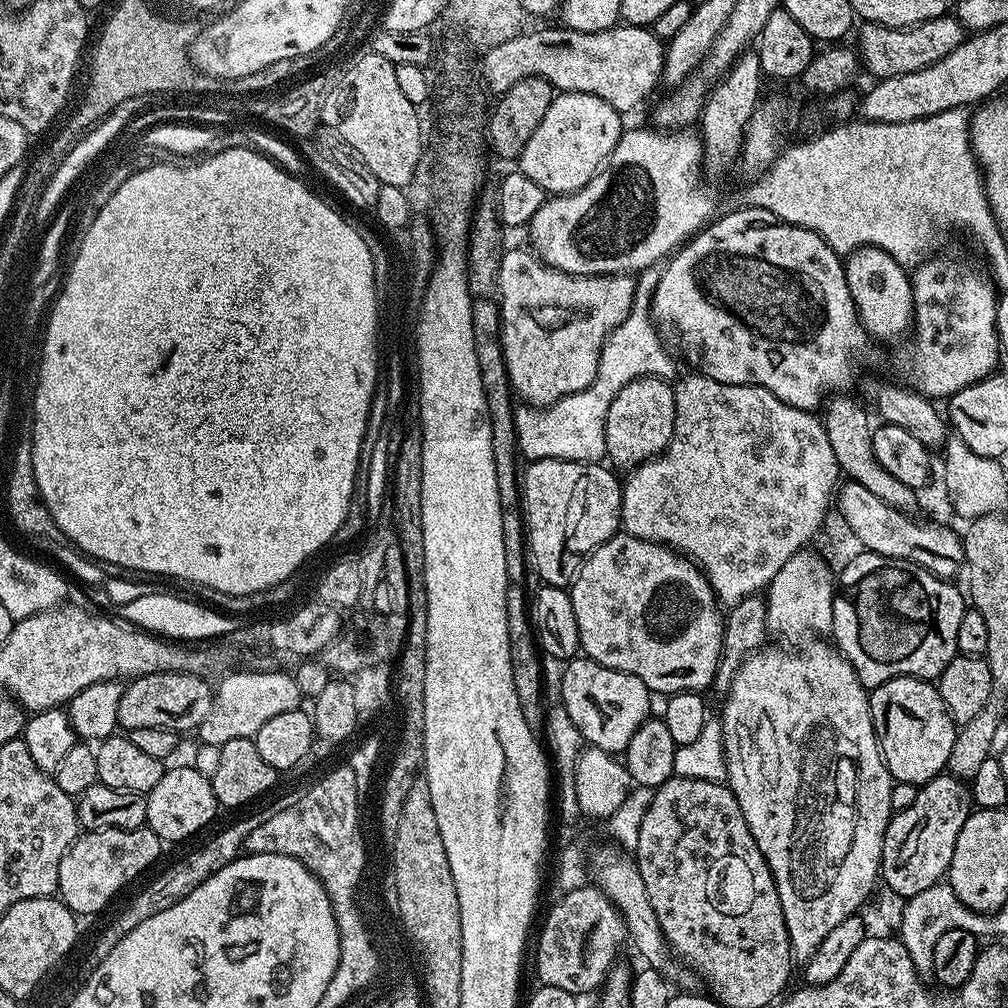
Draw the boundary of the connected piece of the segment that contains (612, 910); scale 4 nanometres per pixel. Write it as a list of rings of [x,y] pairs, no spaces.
[[[595,886],[575,888],[559,898],[549,910],[536,944],[539,983],[573,994],[595,993],[617,963],[616,951],[626,944],[624,919],[605,892]]]

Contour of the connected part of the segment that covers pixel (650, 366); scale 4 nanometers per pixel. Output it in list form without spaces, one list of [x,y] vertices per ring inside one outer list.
[[[652,264],[638,273],[636,293],[630,314],[622,326],[608,335],[600,355],[598,374],[586,390],[564,396],[547,408],[520,406],[515,409],[517,449],[525,461],[533,460],[582,460],[600,462],[606,456],[606,414],[610,402],[634,378],[660,376],[669,382],[675,381],[677,357],[664,349],[661,333],[652,319],[652,295],[658,286],[662,268]]]

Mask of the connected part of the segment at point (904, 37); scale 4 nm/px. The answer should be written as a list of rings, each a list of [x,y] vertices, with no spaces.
[[[952,14],[930,18],[926,22],[916,24],[913,28],[887,28],[884,24],[867,22],[861,23],[859,28],[858,59],[863,71],[865,73],[868,71],[876,80],[885,80],[922,70],[926,66],[946,58],[946,54],[950,54],[950,50],[954,50],[966,39],[964,25]]]

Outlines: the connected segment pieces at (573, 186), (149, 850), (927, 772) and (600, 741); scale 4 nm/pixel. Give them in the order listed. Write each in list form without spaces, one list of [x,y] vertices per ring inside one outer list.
[[[560,92],[553,95],[538,130],[522,150],[518,170],[538,182],[545,194],[576,192],[604,167],[622,131],[621,113],[602,98],[585,92]]]
[[[145,826],[134,830],[118,830],[117,828],[101,828],[99,830],[88,830],[77,835],[68,847],[68,852],[62,858],[58,866],[58,896],[63,900],[73,914],[81,917],[92,916],[100,912],[116,896],[119,888],[124,888],[139,872],[144,872],[160,856],[162,841],[159,836],[152,833],[152,829]]]
[[[895,676],[882,686],[871,689],[870,703],[872,721],[880,741],[880,752],[884,755],[888,773],[892,775],[893,781],[919,786],[941,775],[947,769],[958,725],[946,710],[946,702],[942,702],[940,689],[935,683],[921,680],[918,676]]]
[[[573,658],[563,668],[559,703],[585,741],[591,747],[600,748],[604,752],[623,753],[630,738],[634,738],[634,730],[638,730],[638,726],[642,726],[642,722],[650,716],[650,693],[642,678],[634,678],[634,674],[607,668],[587,658]]]

